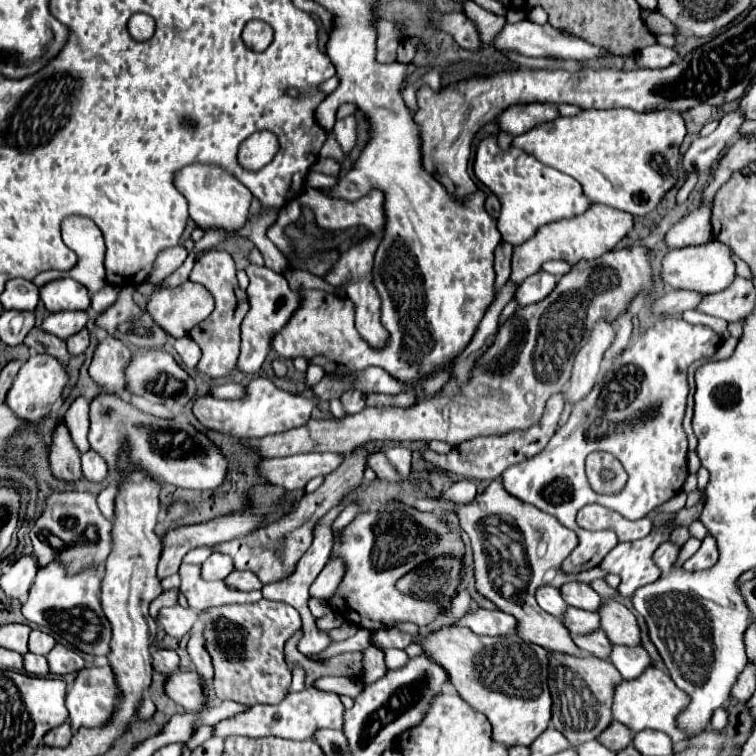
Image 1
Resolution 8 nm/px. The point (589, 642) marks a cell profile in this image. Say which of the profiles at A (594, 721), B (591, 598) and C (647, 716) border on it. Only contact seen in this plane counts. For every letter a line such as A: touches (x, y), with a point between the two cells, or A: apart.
A: touches (596, 655)
B: apart
C: apart

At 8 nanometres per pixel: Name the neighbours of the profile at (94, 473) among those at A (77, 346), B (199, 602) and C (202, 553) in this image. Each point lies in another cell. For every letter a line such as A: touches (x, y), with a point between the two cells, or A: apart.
A: apart
B: apart
C: apart

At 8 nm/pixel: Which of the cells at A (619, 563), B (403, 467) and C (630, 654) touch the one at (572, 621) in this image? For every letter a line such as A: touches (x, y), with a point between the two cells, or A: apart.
A: apart
B: apart
C: apart

